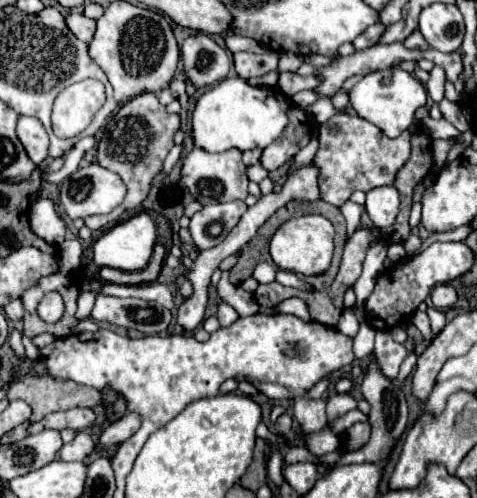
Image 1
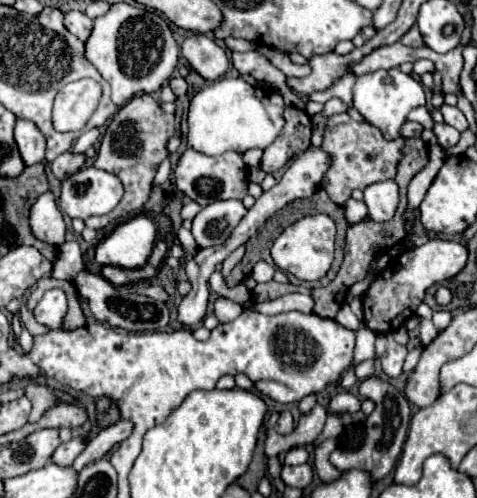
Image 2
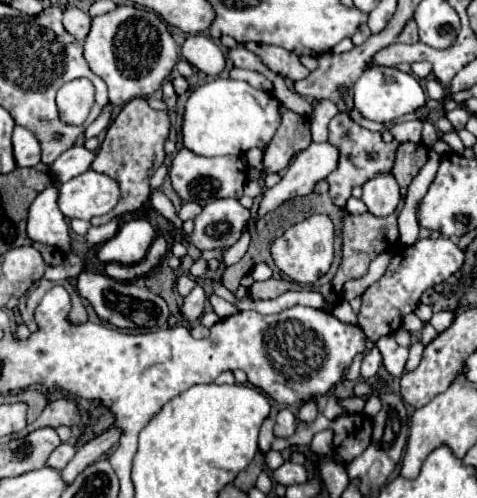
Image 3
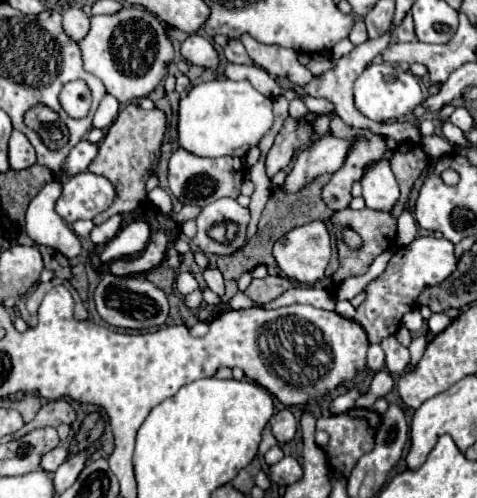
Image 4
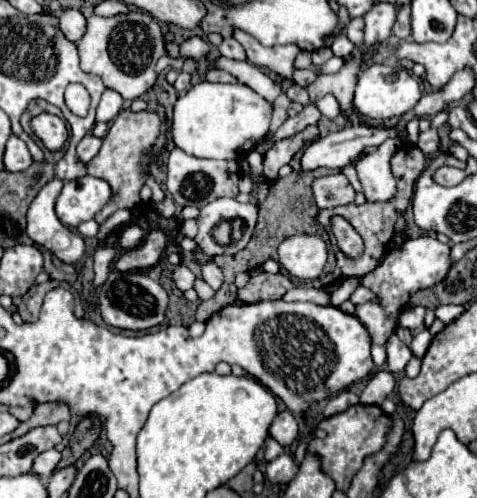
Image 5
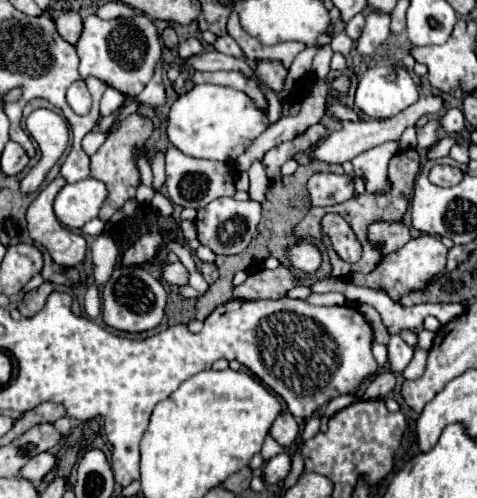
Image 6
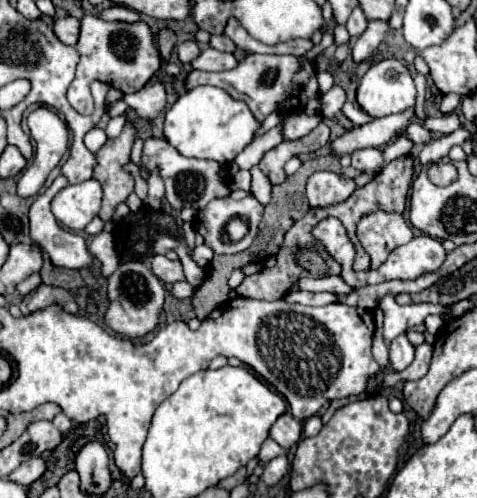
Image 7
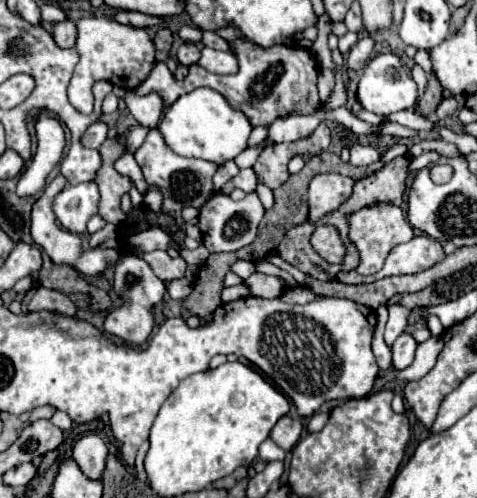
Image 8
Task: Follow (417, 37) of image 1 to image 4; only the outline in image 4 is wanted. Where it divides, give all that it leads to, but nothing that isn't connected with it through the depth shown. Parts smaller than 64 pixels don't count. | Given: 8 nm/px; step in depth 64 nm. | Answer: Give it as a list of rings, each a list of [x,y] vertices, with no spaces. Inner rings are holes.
[[[408,12],[404,16],[404,20],[394,28],[394,36],[398,38],[398,42],[412,42],[416,40],[416,34],[414,34],[414,24],[412,24],[412,14]]]

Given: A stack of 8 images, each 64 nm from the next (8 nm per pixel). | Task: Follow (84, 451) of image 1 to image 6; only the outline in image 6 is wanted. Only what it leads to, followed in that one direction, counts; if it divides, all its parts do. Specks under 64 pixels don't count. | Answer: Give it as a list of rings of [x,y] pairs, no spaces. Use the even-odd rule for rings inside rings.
[[[42,452],[42,454],[30,458],[30,462],[20,470],[18,476],[24,480],[30,480],[30,482],[40,482],[50,472],[54,462],[56,462],[56,458],[50,452]]]

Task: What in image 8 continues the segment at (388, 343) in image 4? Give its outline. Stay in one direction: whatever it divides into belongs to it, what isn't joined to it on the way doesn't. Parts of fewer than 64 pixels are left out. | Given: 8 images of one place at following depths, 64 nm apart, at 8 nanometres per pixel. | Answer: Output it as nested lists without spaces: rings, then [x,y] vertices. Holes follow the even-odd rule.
[[[404,332],[394,344],[392,344],[392,358],[394,358],[394,368],[396,370],[404,370],[412,364],[414,360],[414,350],[416,350],[418,342],[412,338],[412,334]]]

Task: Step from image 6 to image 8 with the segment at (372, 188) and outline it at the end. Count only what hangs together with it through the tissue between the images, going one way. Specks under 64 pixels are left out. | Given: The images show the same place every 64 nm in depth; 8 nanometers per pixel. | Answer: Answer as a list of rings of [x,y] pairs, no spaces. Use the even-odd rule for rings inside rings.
[[[356,142],[356,144],[350,146],[350,162],[352,162],[354,166],[368,166],[368,164],[372,164],[372,162],[378,160],[378,158],[380,158],[378,150],[372,148],[370,144],[360,144],[360,142]]]

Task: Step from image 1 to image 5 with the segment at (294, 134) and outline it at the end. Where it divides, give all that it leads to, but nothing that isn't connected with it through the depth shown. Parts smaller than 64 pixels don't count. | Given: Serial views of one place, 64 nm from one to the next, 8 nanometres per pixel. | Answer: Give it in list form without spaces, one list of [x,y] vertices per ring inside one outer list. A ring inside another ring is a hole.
[[[308,126],[304,132],[298,132],[296,136],[282,140],[280,144],[274,144],[266,154],[264,154],[264,176],[266,180],[276,180],[278,178],[278,170],[288,164],[292,160],[292,156],[306,148],[308,144],[312,144],[316,138],[320,136],[318,126]]]

